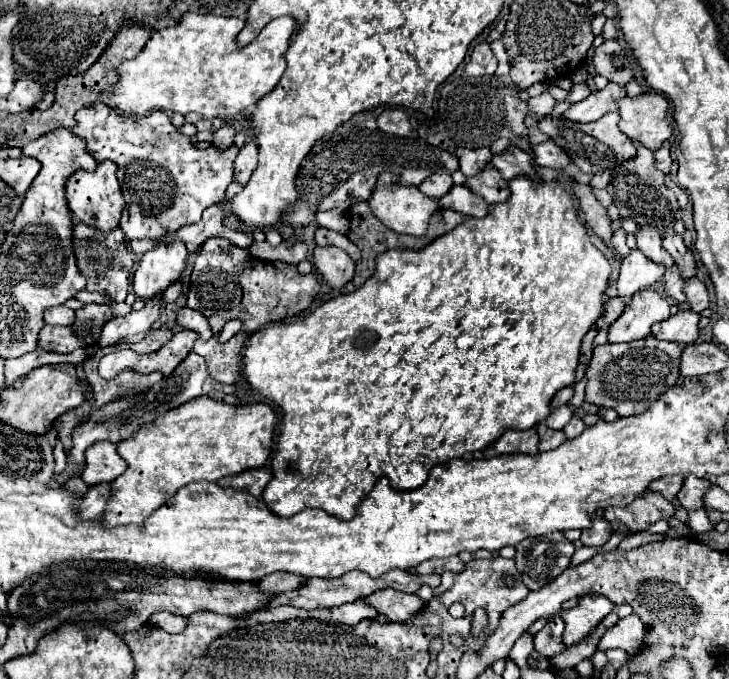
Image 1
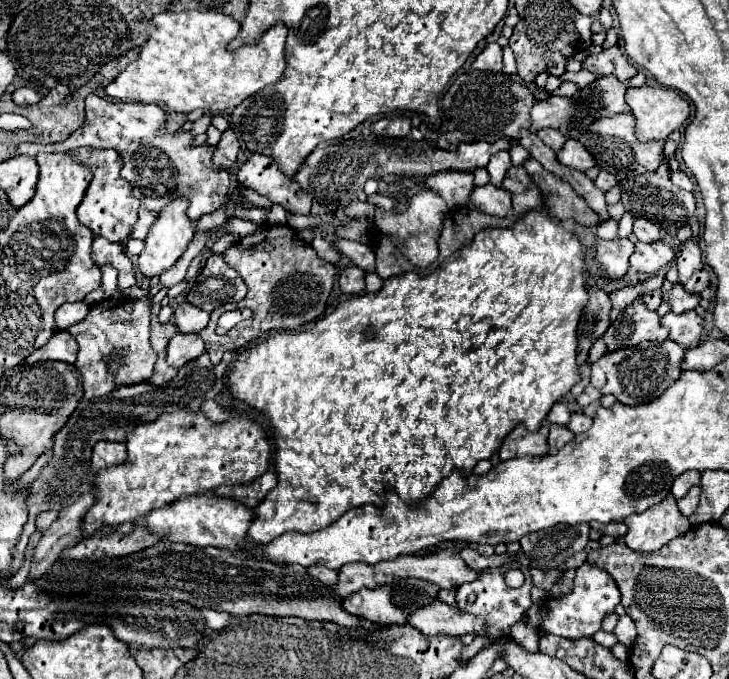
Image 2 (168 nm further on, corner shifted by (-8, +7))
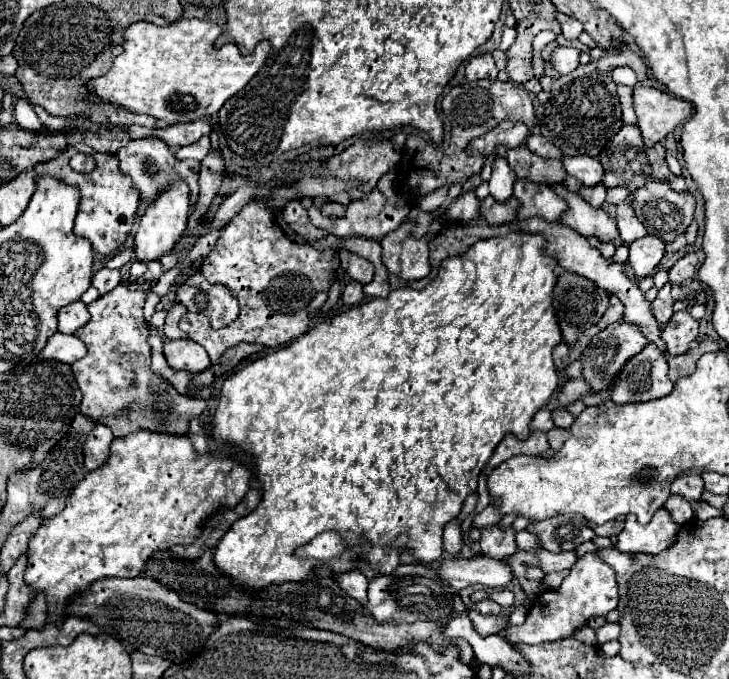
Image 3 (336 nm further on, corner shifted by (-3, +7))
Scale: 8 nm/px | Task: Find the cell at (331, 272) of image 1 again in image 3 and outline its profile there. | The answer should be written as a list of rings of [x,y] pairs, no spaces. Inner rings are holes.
[[[351,281],[347,287],[345,287],[345,291],[343,291],[343,303],[345,305],[357,305],[357,303],[361,303],[363,299],[365,299],[365,293],[363,293],[363,287],[361,287],[361,283],[355,283],[355,281]]]

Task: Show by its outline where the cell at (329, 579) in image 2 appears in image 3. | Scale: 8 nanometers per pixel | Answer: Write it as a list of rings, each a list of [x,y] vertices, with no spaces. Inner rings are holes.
[[[351,571],[351,573],[343,573],[337,577],[339,579],[339,585],[341,589],[351,595],[353,599],[357,599],[359,603],[367,603],[367,577],[359,571]]]

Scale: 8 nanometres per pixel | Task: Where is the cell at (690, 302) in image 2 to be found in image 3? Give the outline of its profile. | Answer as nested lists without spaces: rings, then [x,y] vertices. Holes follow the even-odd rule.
[[[667,283],[663,289],[659,289],[655,301],[651,303],[651,311],[653,311],[653,317],[657,319],[657,323],[665,325],[671,315],[673,315],[673,297],[671,297],[671,285]]]

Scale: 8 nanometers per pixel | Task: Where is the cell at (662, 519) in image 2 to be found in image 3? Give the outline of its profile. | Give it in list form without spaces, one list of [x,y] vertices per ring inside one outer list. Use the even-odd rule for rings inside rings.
[[[659,509],[657,515],[647,525],[637,523],[631,515],[625,519],[625,527],[617,537],[617,549],[621,553],[649,553],[657,555],[665,551],[677,539],[679,525],[673,523],[665,509]]]

